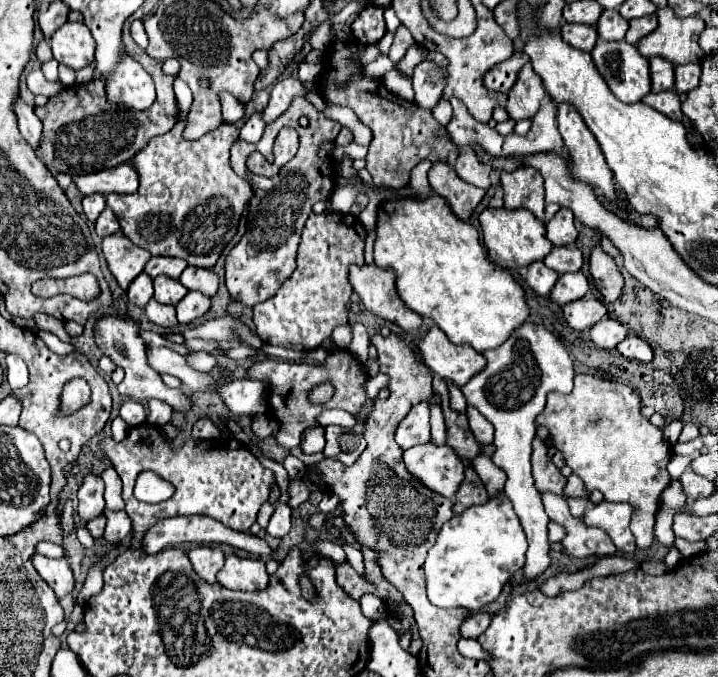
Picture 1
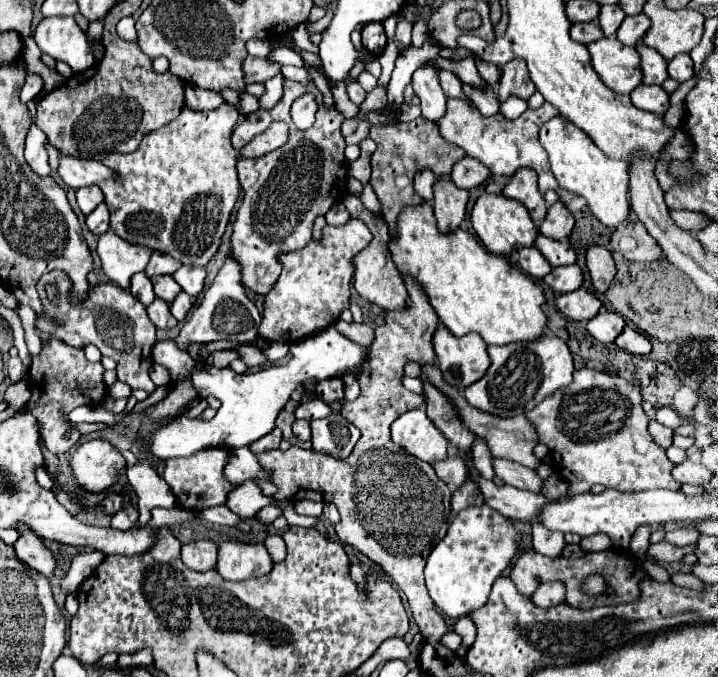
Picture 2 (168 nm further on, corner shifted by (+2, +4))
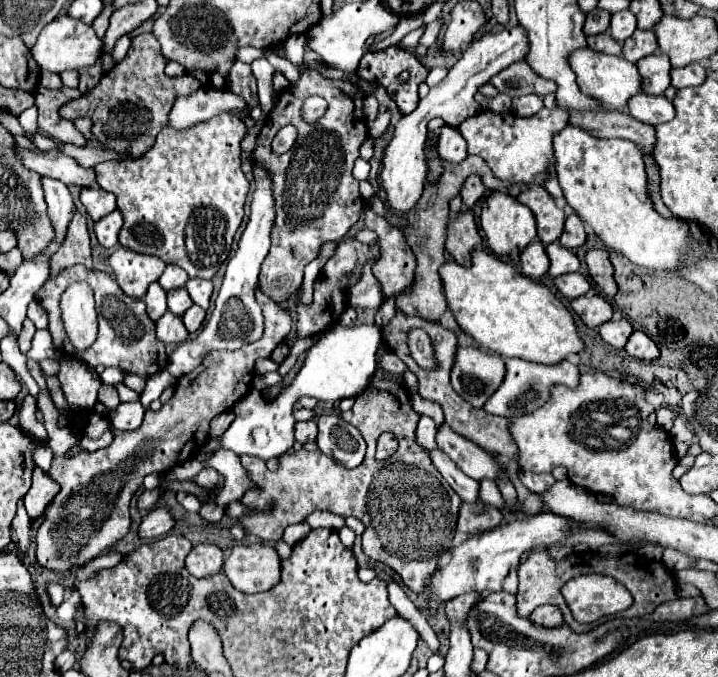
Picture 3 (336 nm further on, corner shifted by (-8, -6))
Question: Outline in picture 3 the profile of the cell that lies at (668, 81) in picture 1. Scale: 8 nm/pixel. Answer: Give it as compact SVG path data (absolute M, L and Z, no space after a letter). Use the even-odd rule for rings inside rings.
M652 53L636 63L642 75L642 91L648 95L662 95L670 85L670 61L664 53Z

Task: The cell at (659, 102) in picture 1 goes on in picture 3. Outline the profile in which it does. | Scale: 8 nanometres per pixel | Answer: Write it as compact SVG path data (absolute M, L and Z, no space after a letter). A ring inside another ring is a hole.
M638 93L634 95L634 99L630 99L628 113L638 121L656 127L660 123L674 119L674 105L664 95L654 97L654 95Z

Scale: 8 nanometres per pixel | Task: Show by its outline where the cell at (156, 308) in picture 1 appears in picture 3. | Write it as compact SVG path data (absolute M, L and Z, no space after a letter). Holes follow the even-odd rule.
M70 267L66 271L62 271L62 275L58 275L58 279L48 281L38 293L36 299L42 303L42 307L48 311L50 323L48 323L48 331L52 335L54 347L60 351L68 351L68 337L66 331L62 327L62 319L60 319L60 309L58 303L62 291L74 283L74 281L86 281L96 297L96 313L98 313L98 337L96 341L82 353L82 359L90 365L90 367L98 367L98 365L108 365L108 367L120 367L124 369L128 375L138 375L142 379L152 377L154 373L162 371L168 363L168 355L166 355L166 345L164 343L182 343L188 337L188 331L182 323L182 319L170 311L166 311L158 321L156 321L156 331L154 331L154 321L148 317L146 313L146 303L142 299L132 299L128 295L124 295L124 291L118 287L118 283L100 271L90 271L86 267Z

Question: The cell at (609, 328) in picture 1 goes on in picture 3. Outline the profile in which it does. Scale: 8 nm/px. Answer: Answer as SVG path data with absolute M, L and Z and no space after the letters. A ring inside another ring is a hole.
M612 319L612 321L606 321L606 323L600 325L600 337L616 349L624 349L624 345L626 345L628 337L632 335L632 331L634 329L626 319L616 319L616 321Z

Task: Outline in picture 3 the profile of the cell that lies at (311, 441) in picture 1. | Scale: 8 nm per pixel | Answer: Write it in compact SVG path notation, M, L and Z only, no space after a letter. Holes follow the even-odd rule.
M316 421L296 423L296 441L298 441L298 443L316 441L316 435L318 435L318 427L316 427Z

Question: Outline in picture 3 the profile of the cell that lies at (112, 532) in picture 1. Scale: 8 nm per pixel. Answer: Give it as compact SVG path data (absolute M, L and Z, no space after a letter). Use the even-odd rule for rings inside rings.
M154 509L142 517L142 523L138 527L140 539L154 539L160 535L166 535L174 527L174 517L166 509Z

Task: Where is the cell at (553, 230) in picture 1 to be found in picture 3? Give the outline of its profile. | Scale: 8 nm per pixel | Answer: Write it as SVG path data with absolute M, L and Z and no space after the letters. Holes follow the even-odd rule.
M568 215L566 217L566 223L564 223L564 231L560 235L560 245L566 247L566 249L576 249L580 247L584 241L586 241L586 231L584 231L584 225L580 221L578 215Z

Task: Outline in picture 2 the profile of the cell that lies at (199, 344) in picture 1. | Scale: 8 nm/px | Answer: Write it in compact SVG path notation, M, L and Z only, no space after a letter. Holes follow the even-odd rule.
M242 345L242 347L238 347L236 351L242 355L242 361L244 361L246 365L250 365L250 369L258 369L258 367L262 367L262 365L268 363L266 355L264 355L260 349L252 347L252 345Z

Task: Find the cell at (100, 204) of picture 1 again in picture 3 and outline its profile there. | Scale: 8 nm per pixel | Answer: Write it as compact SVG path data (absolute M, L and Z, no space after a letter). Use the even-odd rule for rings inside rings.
M100 187L82 189L80 201L86 207L88 215L92 217L92 221L100 221L104 215L108 215L116 209L116 197L112 193L102 191Z

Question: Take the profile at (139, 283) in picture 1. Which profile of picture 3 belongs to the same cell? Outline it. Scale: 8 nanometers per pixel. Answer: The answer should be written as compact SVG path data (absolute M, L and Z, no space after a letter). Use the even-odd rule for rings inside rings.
M152 283L148 287L144 301L148 305L148 315L150 315L152 321L158 321L166 313L166 291L158 283Z

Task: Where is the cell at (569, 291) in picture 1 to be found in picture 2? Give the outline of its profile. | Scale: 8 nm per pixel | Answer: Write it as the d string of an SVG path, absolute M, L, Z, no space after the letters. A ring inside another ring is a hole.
M566 265L566 267L554 267L546 277L544 283L554 289L554 293L568 293L572 289L578 289L582 285L582 271L578 265Z

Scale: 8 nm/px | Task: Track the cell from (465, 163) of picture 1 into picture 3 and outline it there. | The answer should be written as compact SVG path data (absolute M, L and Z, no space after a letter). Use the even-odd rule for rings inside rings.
M470 175L470 177L464 181L462 191L460 191L462 201L464 201L464 207L470 209L484 193L486 193L486 187L482 185L482 177L480 177L480 175Z

